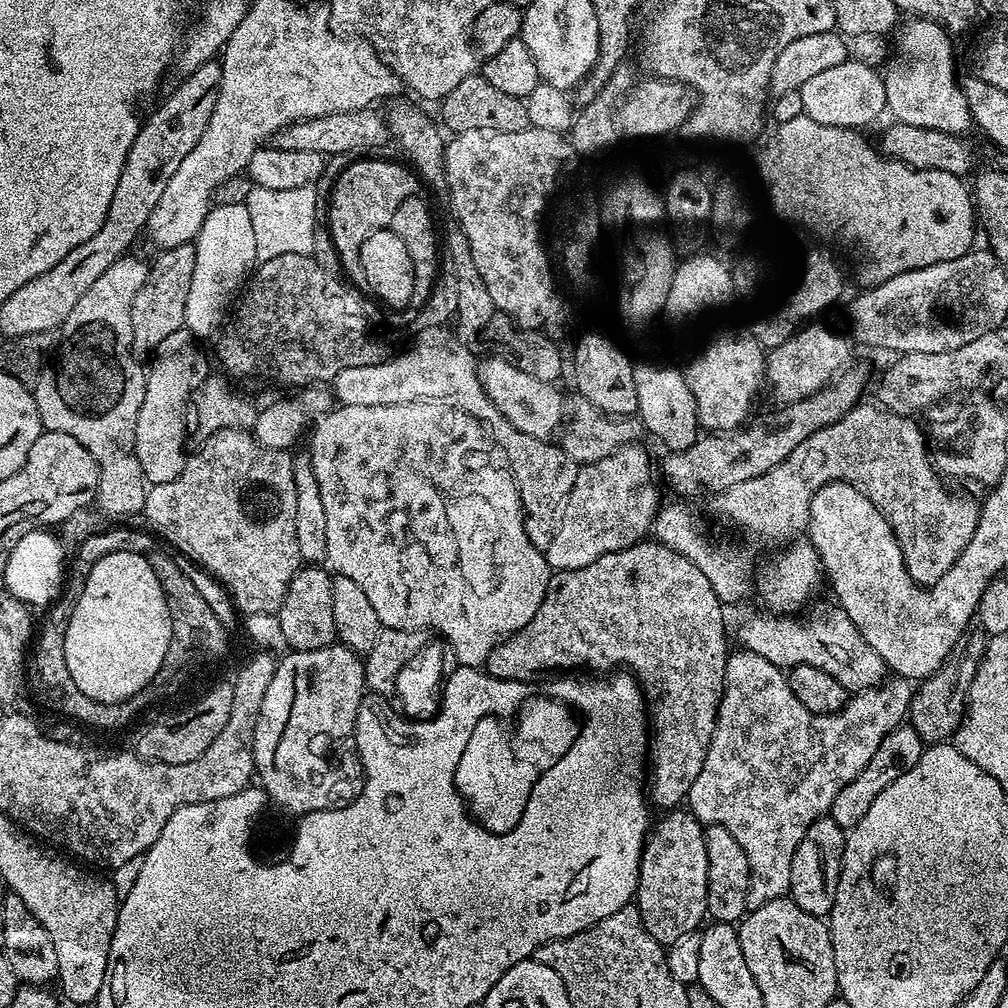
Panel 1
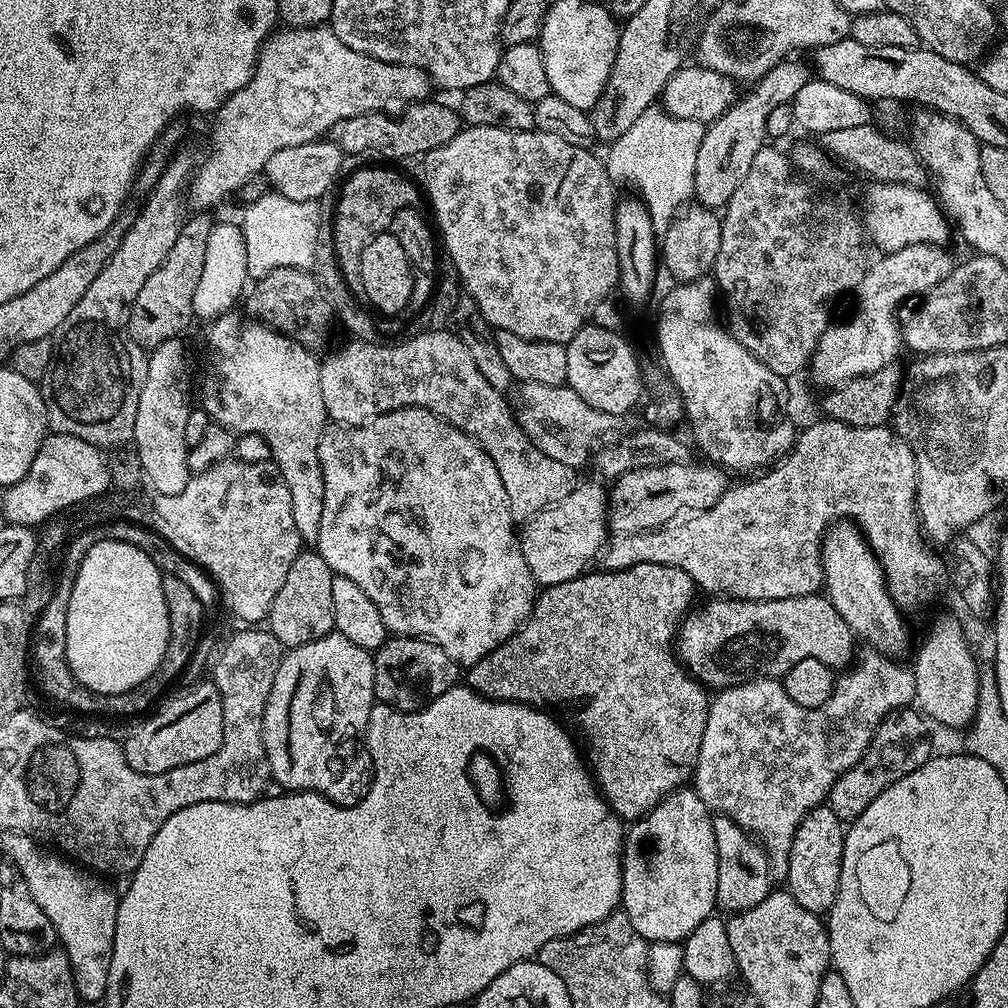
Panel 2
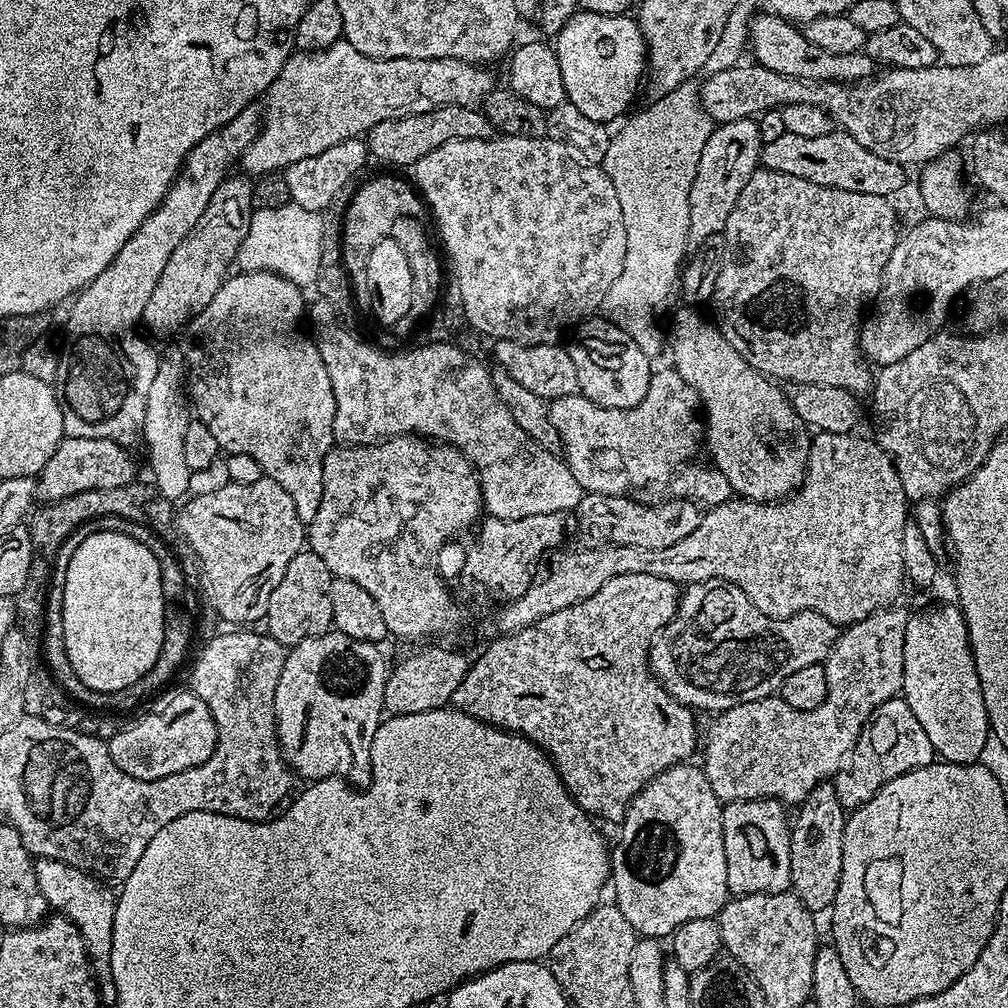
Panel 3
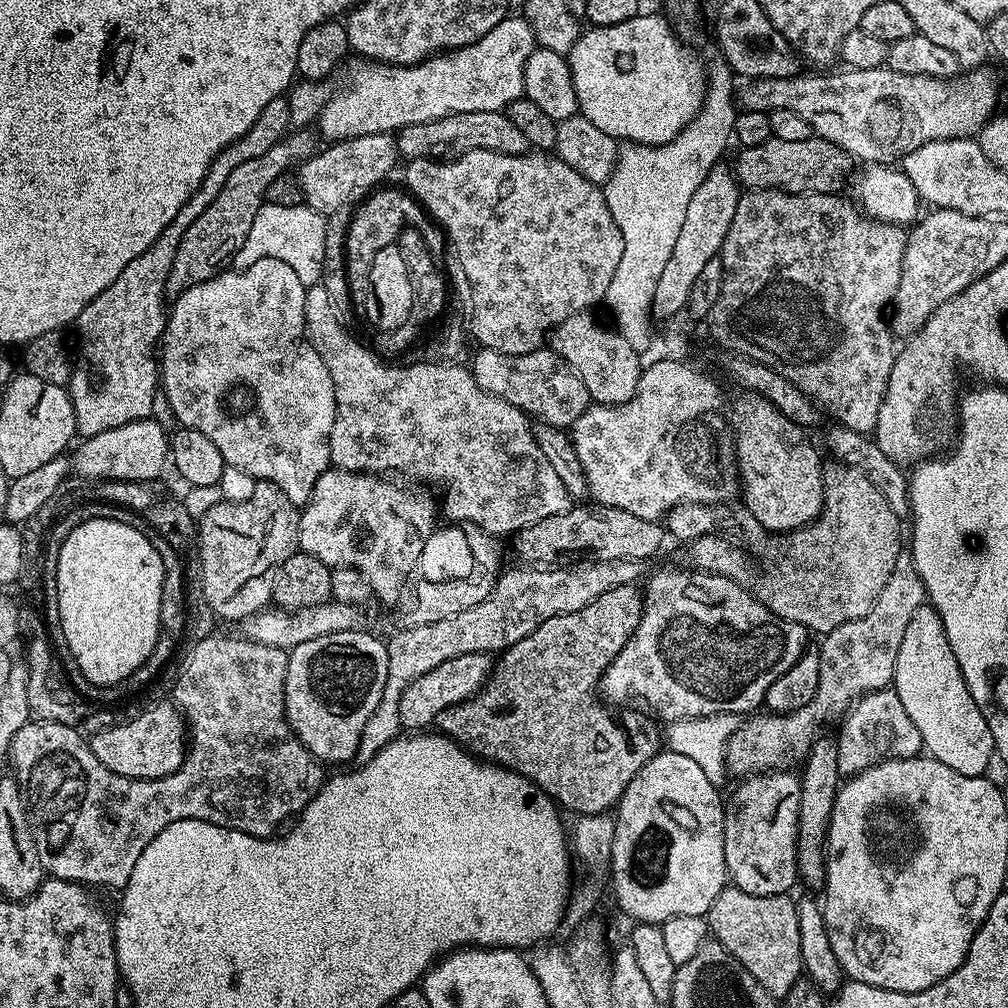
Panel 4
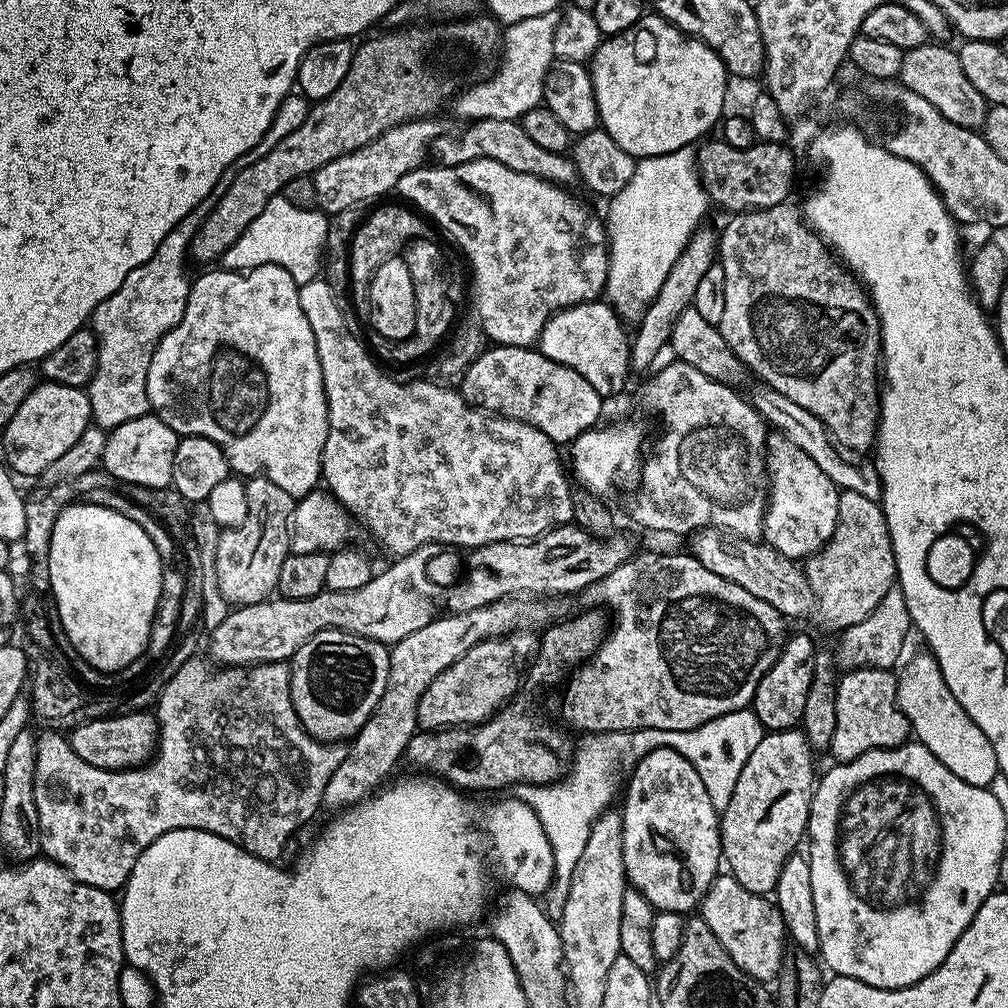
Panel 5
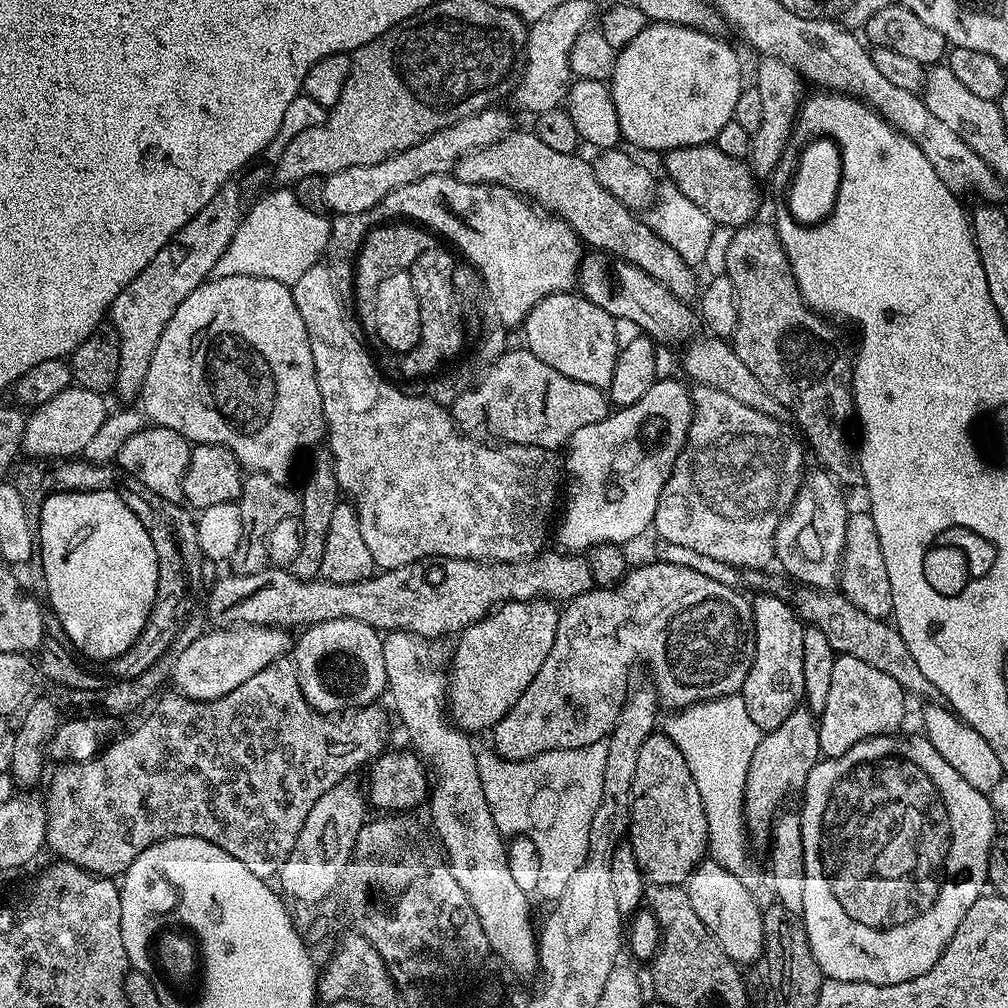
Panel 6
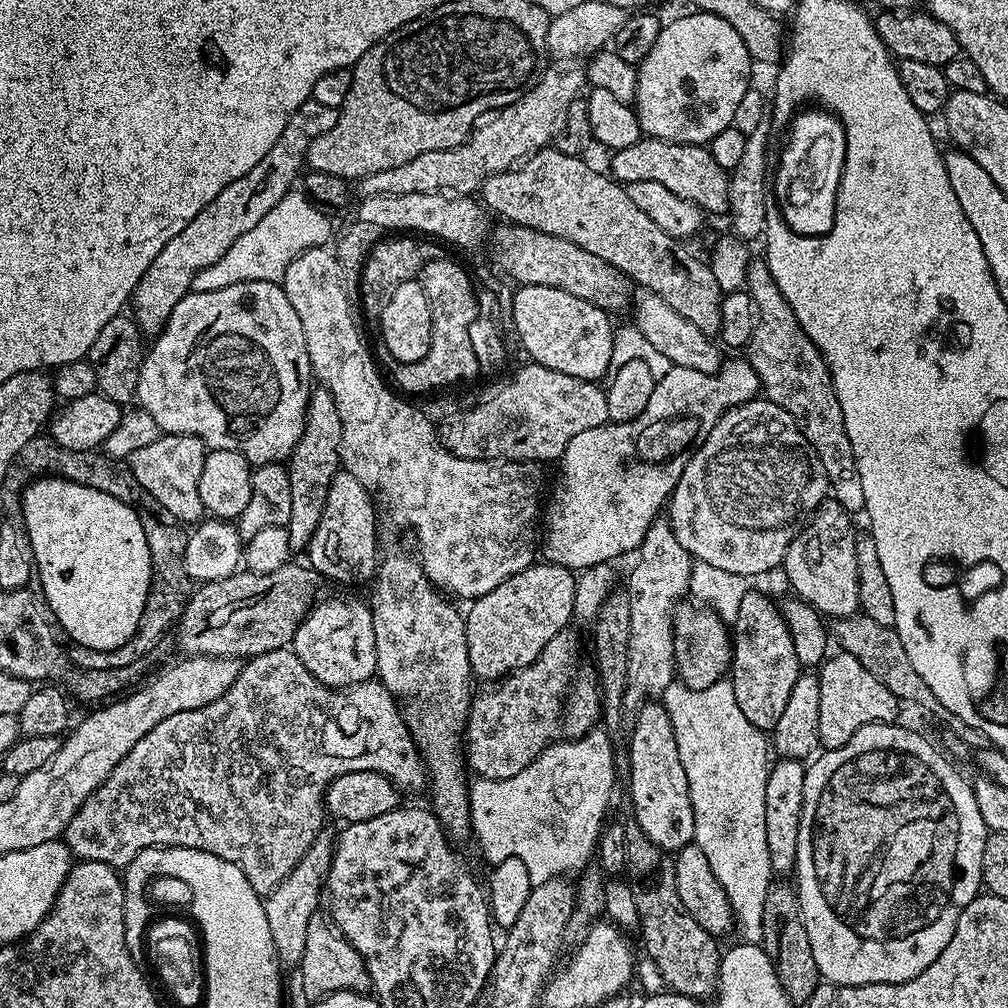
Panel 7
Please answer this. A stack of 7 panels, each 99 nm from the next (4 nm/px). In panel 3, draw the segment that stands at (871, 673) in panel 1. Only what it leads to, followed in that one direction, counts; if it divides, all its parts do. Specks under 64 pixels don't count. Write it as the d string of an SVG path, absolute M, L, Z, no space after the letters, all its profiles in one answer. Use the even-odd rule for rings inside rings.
M700 580L681 591L672 621L652 640L648 662L656 679L671 696L678 698L678 702L701 713L719 714L742 702L768 700L771 692L772 695L779 693L782 682L786 682L794 670L827 661L837 635L837 625L822 614L798 612L784 620L776 620L762 614L738 586L725 580Z

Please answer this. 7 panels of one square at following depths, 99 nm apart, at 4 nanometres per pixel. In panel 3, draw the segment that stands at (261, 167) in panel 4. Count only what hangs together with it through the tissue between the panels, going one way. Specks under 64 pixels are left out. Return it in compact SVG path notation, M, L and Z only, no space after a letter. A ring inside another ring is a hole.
M229 175L214 190L214 198L206 202L202 218L194 222L190 234L174 246L162 276L154 285L150 298L146 302L143 327L152 332L176 332L185 327L214 298L214 294L229 275L230 265L235 261L236 251L240 248L242 238L250 226L254 211L252 205L253 181L247 175Z

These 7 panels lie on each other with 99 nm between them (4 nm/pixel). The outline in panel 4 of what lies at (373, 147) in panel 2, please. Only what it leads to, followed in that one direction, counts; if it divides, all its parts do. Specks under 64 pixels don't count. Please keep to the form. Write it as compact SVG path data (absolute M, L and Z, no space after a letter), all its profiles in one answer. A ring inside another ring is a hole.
M478 110L474 114L450 114L446 118L438 118L430 122L418 122L414 126L406 126L395 133L397 153L405 161L409 160L447 160L466 154L470 150L494 150L498 154L507 156L522 156L529 151L530 145L526 134L510 122L510 118L504 112L491 112L490 110Z

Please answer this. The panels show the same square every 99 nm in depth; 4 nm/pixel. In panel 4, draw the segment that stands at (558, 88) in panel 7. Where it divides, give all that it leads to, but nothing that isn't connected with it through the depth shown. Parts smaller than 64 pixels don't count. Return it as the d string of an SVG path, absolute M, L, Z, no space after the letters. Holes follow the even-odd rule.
M366 134L338 140L327 147L325 152L320 150L309 156L298 168L304 204L315 212L325 214L359 201L365 194L383 185L398 161L396 141L388 134Z

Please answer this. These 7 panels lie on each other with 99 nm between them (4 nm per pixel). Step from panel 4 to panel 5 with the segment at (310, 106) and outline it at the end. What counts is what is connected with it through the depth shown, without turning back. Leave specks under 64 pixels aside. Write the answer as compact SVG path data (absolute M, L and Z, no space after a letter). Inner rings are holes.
M560 12L537 14L534 18L522 18L520 22L507 25L502 32L502 59L491 76L480 80L477 84L469 84L455 97L456 112L464 122L485 120L486 118L502 118L503 120L519 121L530 110L541 107L544 99L544 79L556 60L554 54L554 34L558 30Z

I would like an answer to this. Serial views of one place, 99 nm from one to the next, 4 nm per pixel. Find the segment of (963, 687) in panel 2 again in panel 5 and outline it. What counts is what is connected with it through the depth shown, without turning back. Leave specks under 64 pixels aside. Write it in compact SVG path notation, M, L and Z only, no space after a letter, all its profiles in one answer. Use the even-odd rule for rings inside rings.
M922 652L912 657L896 677L896 702L907 718L915 739L964 782L979 788L991 787L999 775L994 748L986 734L958 705L931 653Z

